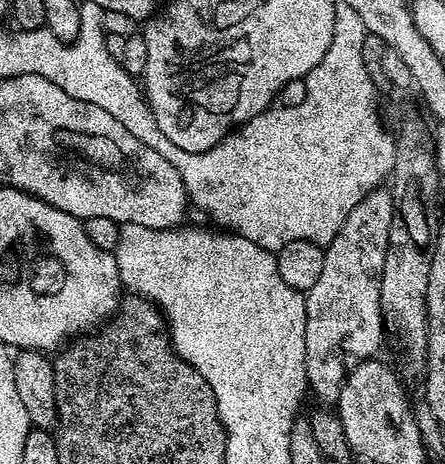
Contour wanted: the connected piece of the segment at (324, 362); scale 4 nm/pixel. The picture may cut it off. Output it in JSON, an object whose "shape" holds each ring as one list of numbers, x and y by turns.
{"shape":[[376,189,362,198,362,202,358,202,358,206,347,215,342,229,325,247,320,277,305,293,307,380,311,393,315,393,321,403,335,403,350,369,379,353,377,350,386,334,381,314,381,278,385,256,390,251,389,232,394,212,393,198,387,189]]}

